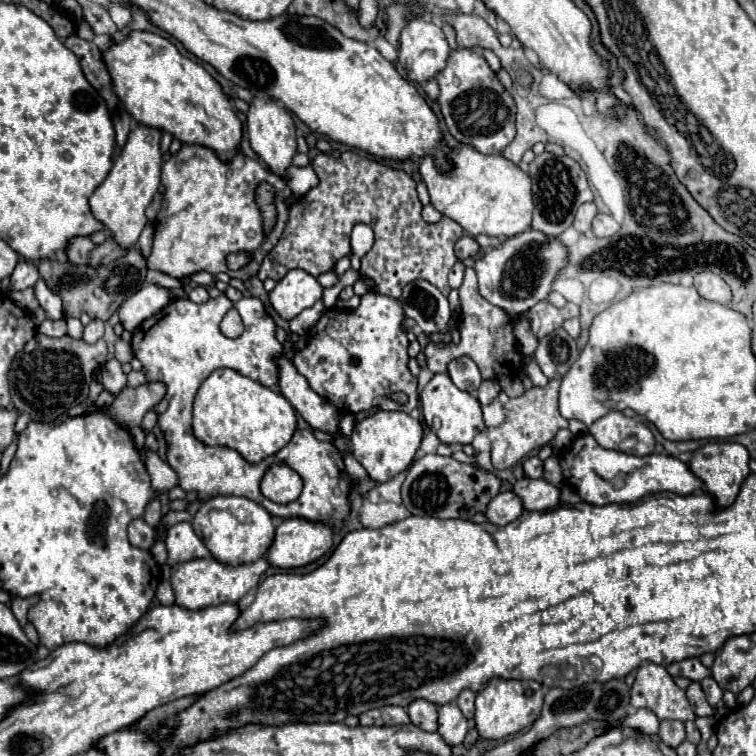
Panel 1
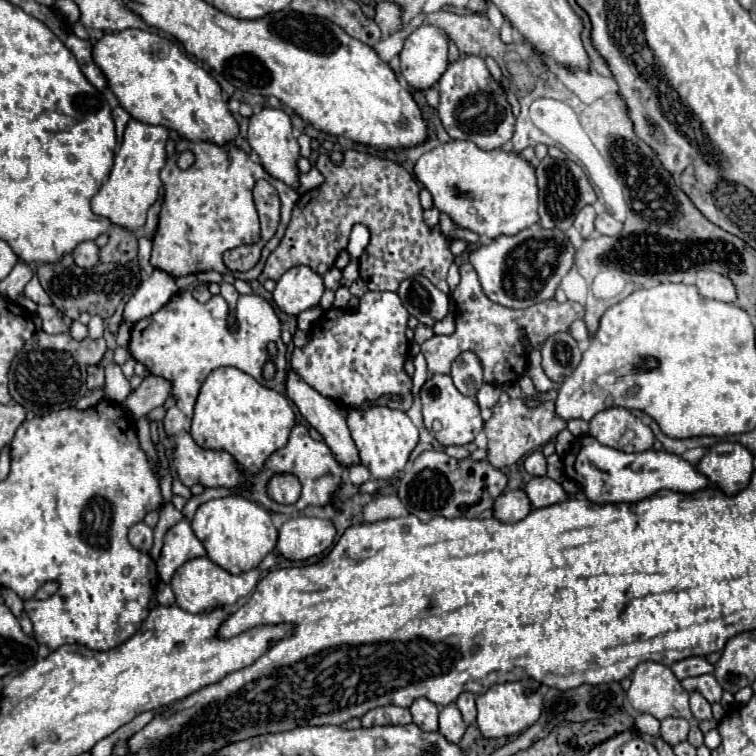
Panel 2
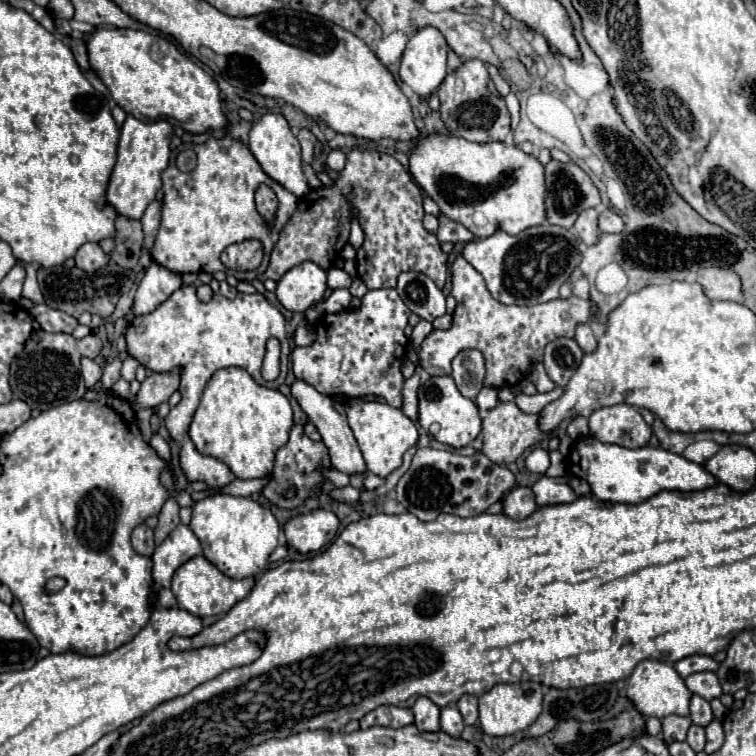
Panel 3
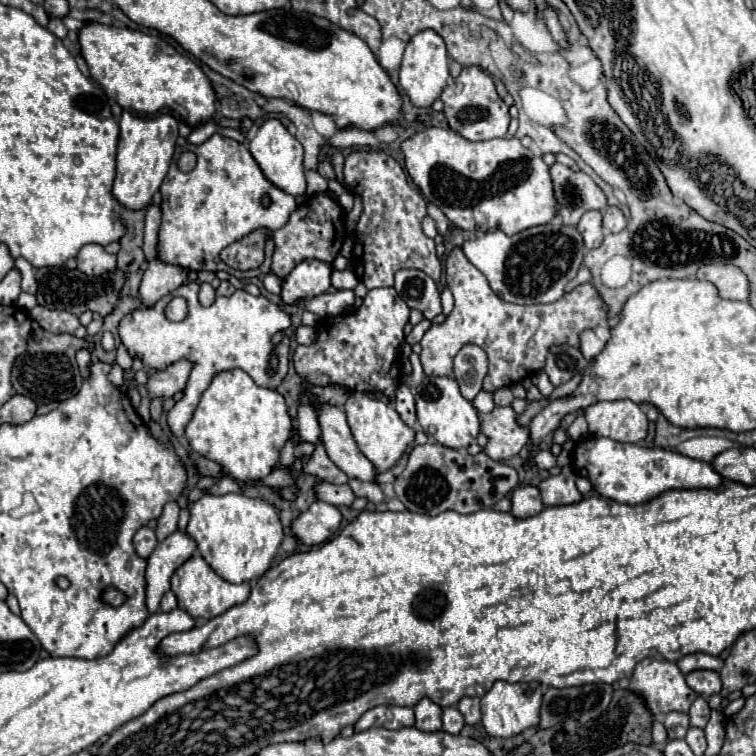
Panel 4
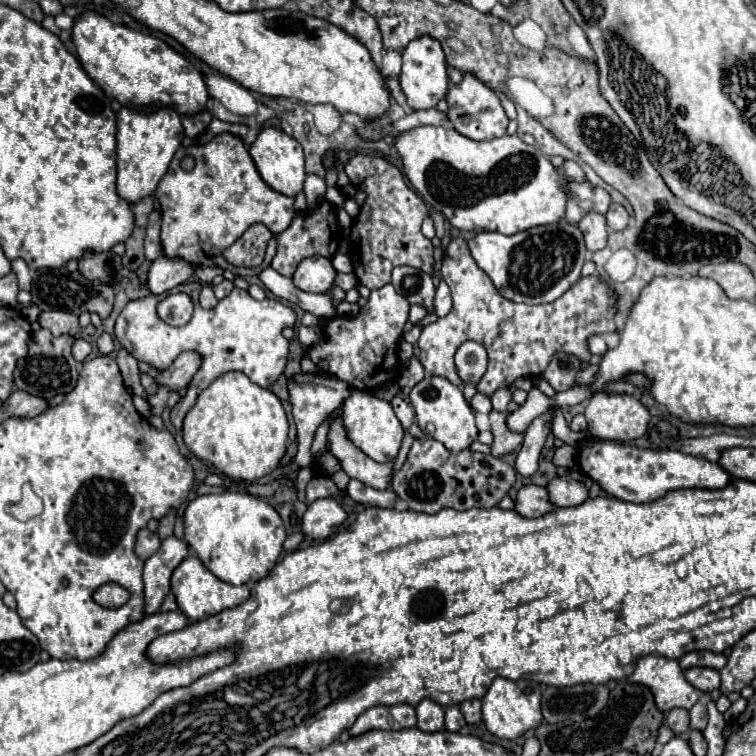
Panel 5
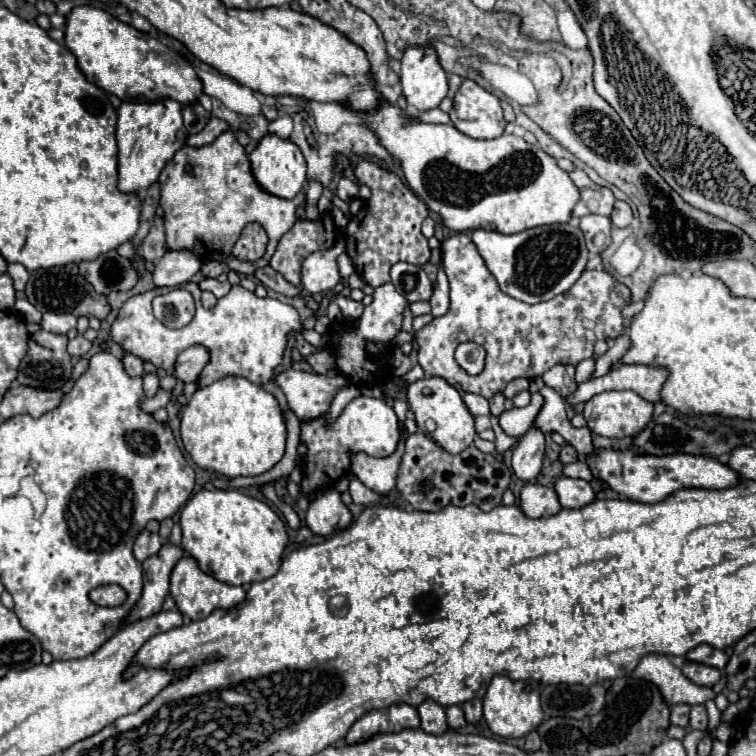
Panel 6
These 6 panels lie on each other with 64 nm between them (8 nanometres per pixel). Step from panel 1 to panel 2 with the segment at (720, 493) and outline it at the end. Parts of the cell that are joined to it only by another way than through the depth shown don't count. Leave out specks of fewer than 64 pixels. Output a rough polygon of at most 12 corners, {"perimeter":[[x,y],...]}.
{"perimeter":[[718,442],[698,470],[732,496],[752,478],[752,452]]}

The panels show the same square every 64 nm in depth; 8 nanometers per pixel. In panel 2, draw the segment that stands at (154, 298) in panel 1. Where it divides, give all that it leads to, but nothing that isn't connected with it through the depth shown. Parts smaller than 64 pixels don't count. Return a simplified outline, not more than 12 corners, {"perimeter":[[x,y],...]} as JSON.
{"perimeter":[[154,270],[124,308],[132,326],[178,292],[176,278]]}

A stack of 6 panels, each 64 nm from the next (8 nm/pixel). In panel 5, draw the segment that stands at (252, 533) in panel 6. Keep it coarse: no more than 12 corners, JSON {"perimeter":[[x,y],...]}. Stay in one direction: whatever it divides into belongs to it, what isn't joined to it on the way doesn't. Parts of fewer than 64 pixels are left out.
{"perimeter":[[202,494],[184,542],[216,578],[252,584],[286,530],[266,500]]}

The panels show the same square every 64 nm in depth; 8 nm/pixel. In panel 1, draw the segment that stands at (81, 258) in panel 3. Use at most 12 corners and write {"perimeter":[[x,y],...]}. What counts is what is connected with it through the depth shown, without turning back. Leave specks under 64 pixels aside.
{"perimeter":[[74,238],[66,250],[68,260],[78,266],[88,264],[94,242]]}

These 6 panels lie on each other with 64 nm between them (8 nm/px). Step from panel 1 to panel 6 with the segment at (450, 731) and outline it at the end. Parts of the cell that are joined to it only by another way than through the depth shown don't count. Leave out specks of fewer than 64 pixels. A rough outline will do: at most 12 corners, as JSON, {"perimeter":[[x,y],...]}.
{"perimeter":[[448,706],[450,728],[466,726],[462,706]]}

